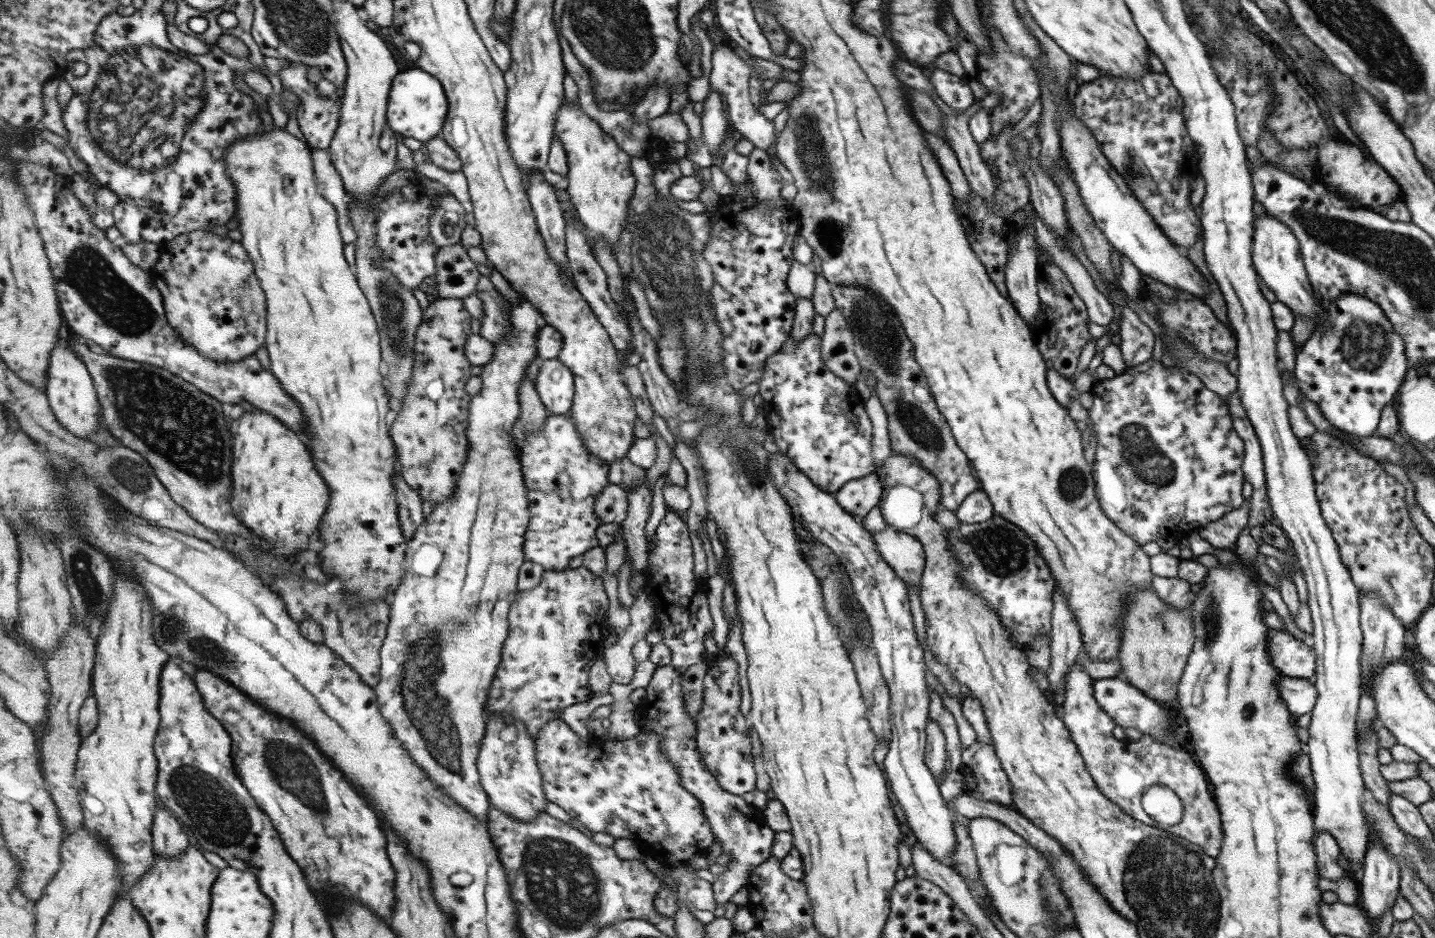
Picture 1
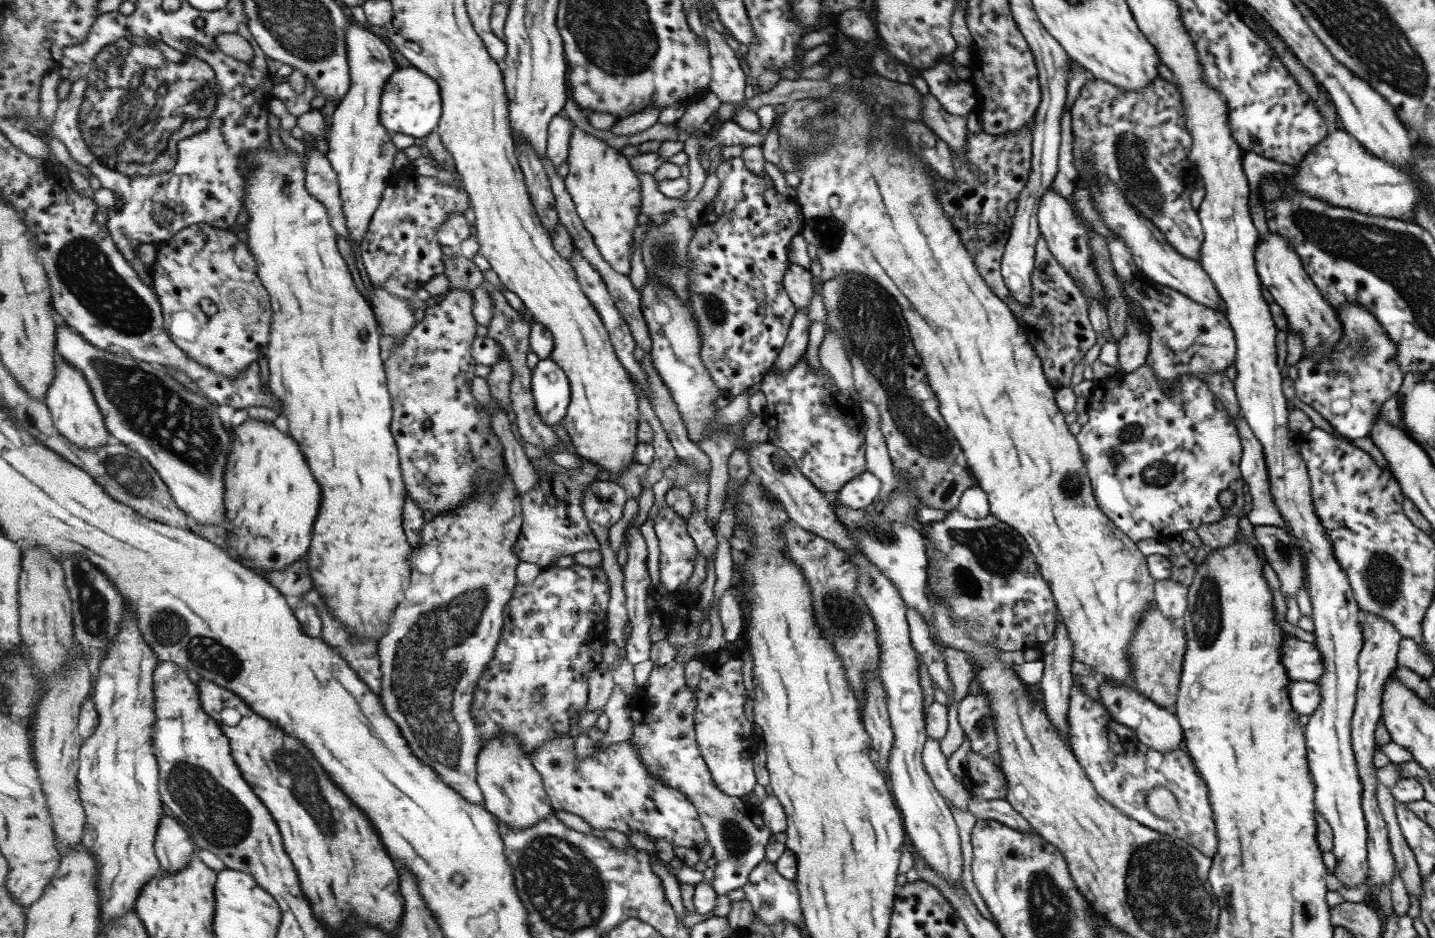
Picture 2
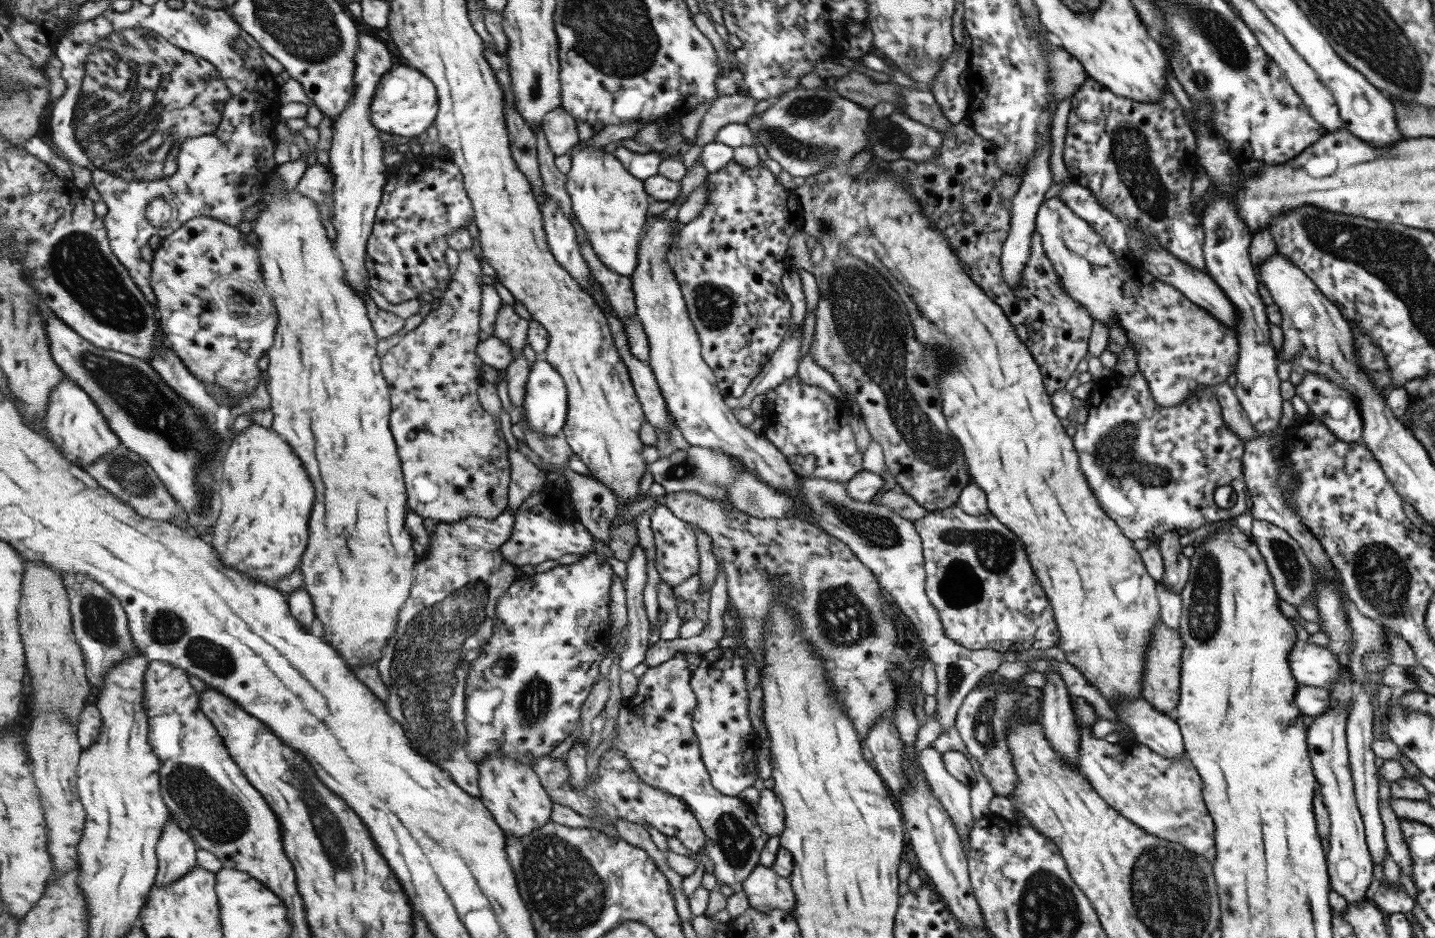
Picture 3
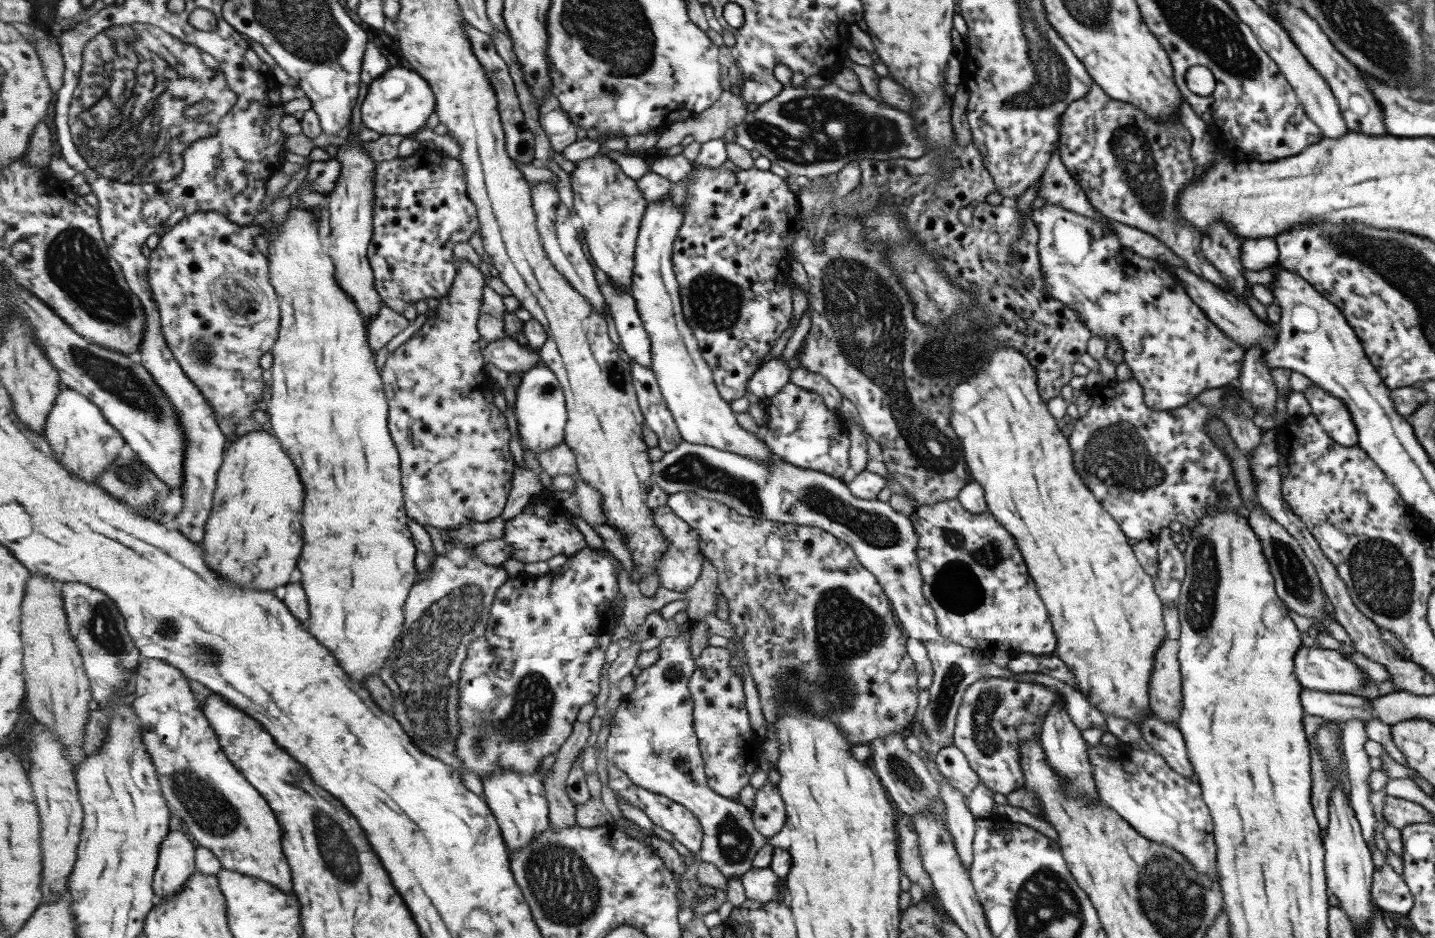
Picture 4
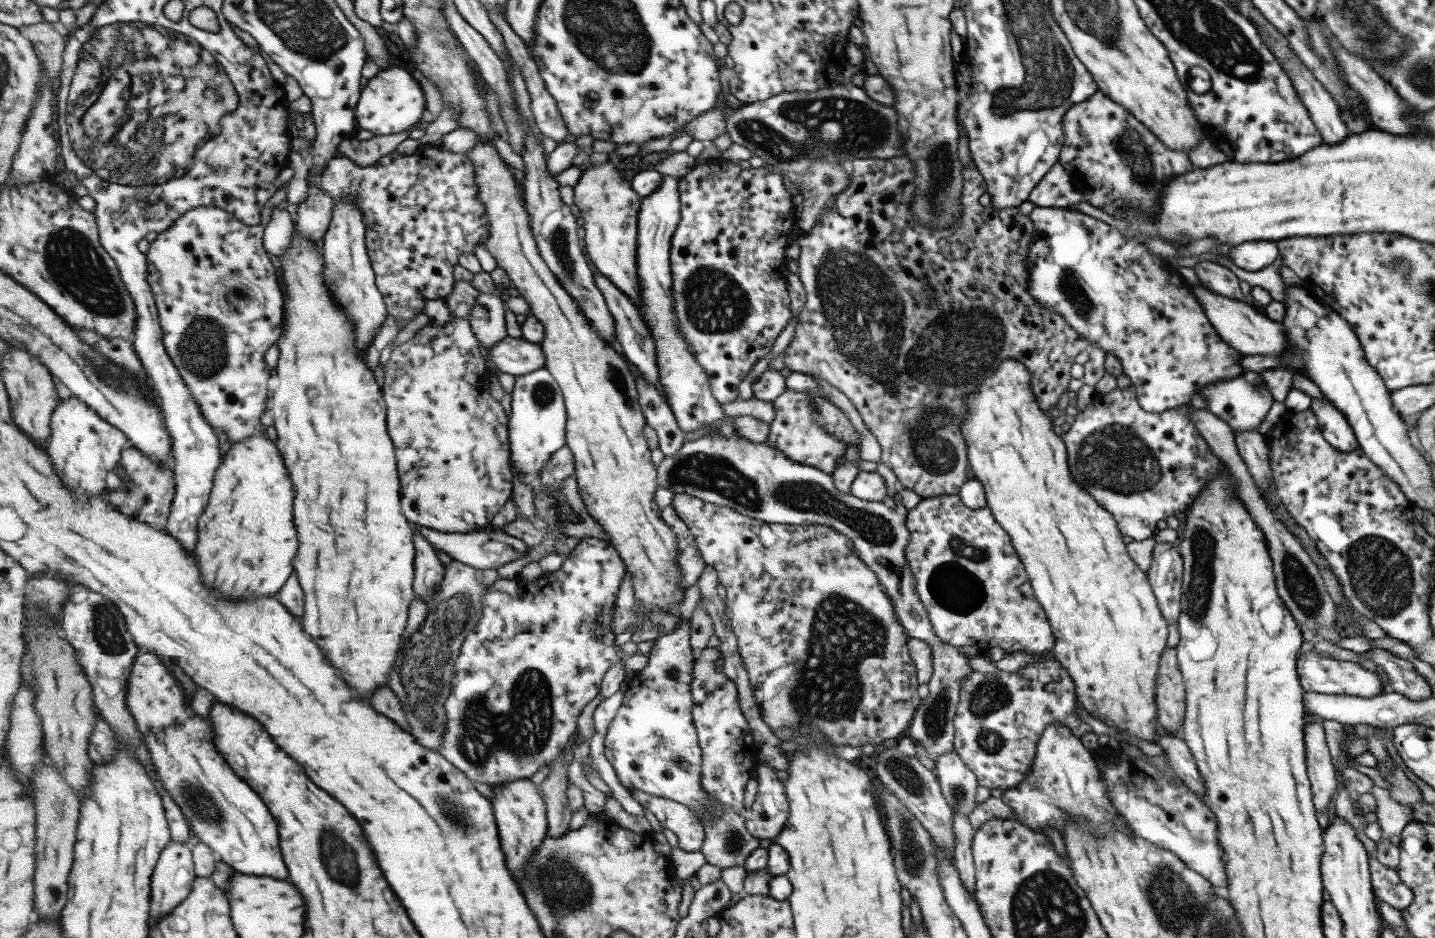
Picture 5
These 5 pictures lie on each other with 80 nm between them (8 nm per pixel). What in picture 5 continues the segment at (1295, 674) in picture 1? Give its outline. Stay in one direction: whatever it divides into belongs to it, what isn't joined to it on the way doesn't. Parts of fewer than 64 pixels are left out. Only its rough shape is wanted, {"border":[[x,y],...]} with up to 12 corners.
{"border":[[1313,649],[1296,660],[1304,692],[1371,698],[1376,673]]}

